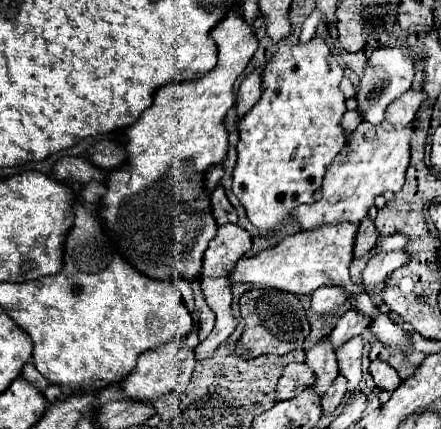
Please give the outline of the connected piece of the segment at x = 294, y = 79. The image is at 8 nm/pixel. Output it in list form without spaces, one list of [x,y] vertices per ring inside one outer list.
[[[312,38],[308,44],[298,44],[294,48],[280,48],[274,58],[268,62],[266,70],[264,70],[264,94],[260,98],[260,102],[244,116],[244,120],[238,120],[238,132],[240,132],[240,142],[238,142],[238,162],[236,162],[236,168],[234,168],[234,184],[232,184],[232,192],[236,194],[236,198],[240,200],[240,204],[244,206],[246,214],[248,214],[248,220],[264,230],[264,232],[274,232],[274,230],[280,230],[284,226],[286,220],[292,220],[292,212],[296,206],[304,204],[304,202],[316,202],[320,200],[320,186],[322,186],[322,176],[326,172],[326,166],[334,160],[334,156],[344,148],[346,144],[346,130],[340,126],[342,122],[342,116],[346,112],[346,98],[340,90],[340,80],[344,76],[344,68],[334,62],[334,56],[330,54],[330,48],[328,44],[322,40],[322,38]]]

